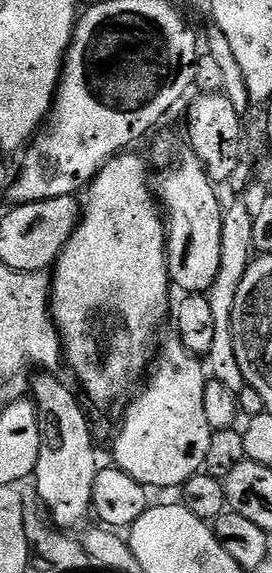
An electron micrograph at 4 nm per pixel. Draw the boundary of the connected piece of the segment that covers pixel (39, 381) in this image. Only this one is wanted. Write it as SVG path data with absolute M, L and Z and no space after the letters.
M38 373L30 383L29 394L38 411L40 425L40 457L32 476L42 506L55 527L70 533L92 515L92 481L100 470L94 452L94 431L90 419L78 399L58 380L54 373Z

